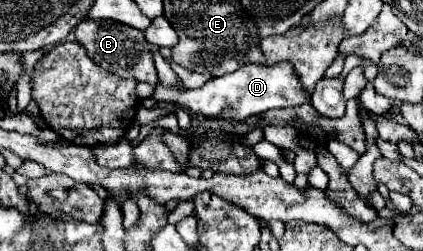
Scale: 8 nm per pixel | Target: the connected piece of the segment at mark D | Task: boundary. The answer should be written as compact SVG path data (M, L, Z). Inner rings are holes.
M278 62L272 66L246 64L232 74L212 78L198 90L174 90L174 88L166 88L159 84L156 86L152 98L158 101L184 104L190 110L200 112L204 116L224 116L224 118L232 118L232 120L244 120L252 114L260 114L270 108L290 108L290 106L310 103L310 98L300 86L300 80L290 62Z

